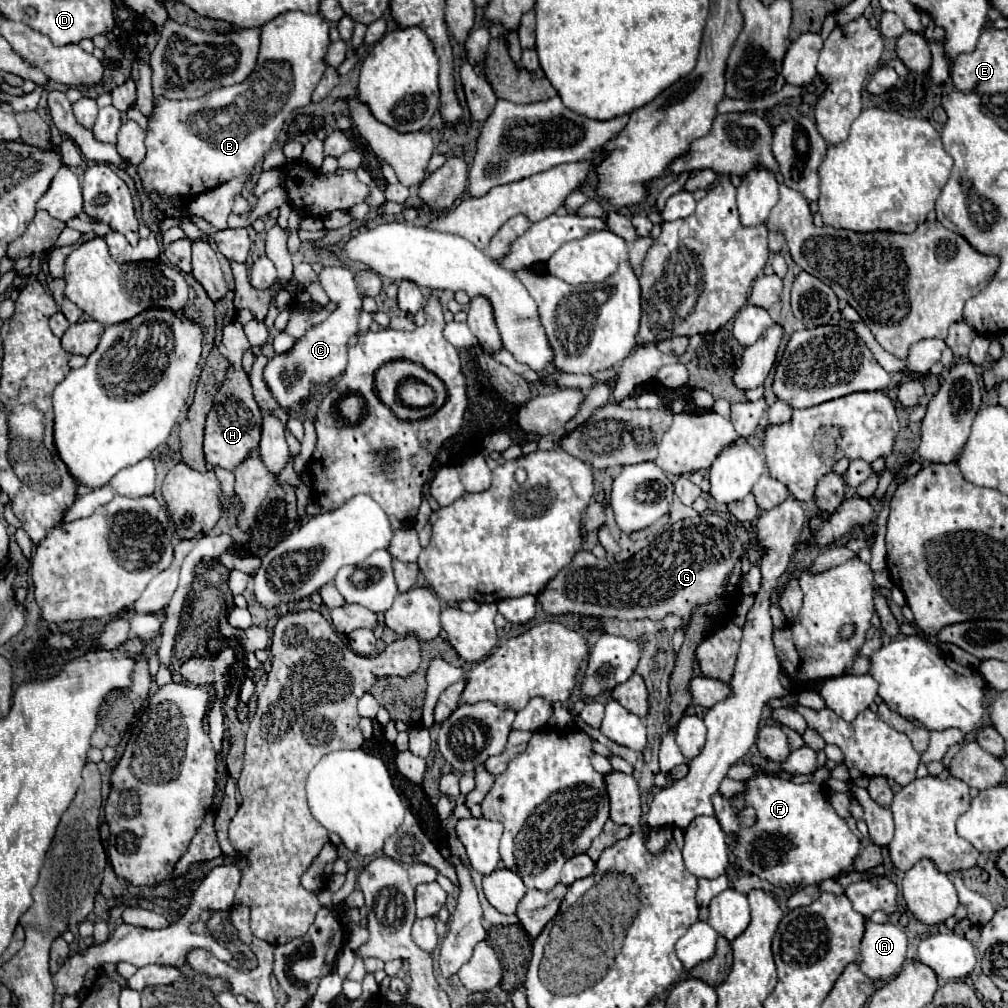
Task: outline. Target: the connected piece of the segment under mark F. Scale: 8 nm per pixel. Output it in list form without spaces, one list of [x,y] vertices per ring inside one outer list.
[[[768,775],[748,779],[746,783],[748,783],[746,793],[736,795],[734,803],[738,807],[752,805],[756,809],[756,825],[752,825],[750,829],[744,829],[738,835],[738,841],[730,845],[730,851],[736,857],[736,861],[732,861],[732,867],[750,871],[776,887],[792,889],[792,887],[806,887],[810,883],[820,883],[824,879],[834,879],[852,865],[854,857],[860,851],[860,839],[850,831],[844,819],[838,817],[822,785],[814,785],[810,781],[798,785],[788,779],[768,777]]]

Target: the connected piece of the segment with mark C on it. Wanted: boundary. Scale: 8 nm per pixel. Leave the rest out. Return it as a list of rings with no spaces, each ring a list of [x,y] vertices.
[[[324,267],[320,273],[320,283],[338,307],[330,313],[330,317],[318,327],[310,329],[302,339],[296,341],[292,351],[284,355],[276,355],[268,361],[264,369],[264,381],[272,393],[272,397],[280,403],[280,407],[288,407],[292,411],[300,411],[302,399],[308,399],[312,385],[334,381],[346,369],[346,351],[348,339],[358,333],[358,319],[362,313],[362,295],[356,289],[354,273],[346,267]]]

